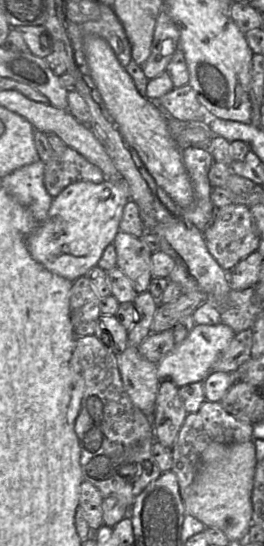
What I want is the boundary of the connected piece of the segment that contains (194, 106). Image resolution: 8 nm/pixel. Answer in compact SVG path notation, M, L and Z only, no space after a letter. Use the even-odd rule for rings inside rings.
M190 84L173 88L170 92L160 97L160 103L173 117L179 120L203 121L208 124L208 118L213 116L209 113L207 108L199 102L196 92Z

